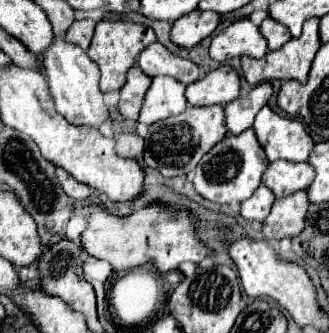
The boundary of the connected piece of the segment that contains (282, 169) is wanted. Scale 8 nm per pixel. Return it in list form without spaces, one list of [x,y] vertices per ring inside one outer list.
[[[273,161],[265,169],[261,183],[273,191],[277,199],[287,197],[295,191],[309,189],[309,183],[313,181],[313,167],[307,163],[285,163],[285,161]]]

